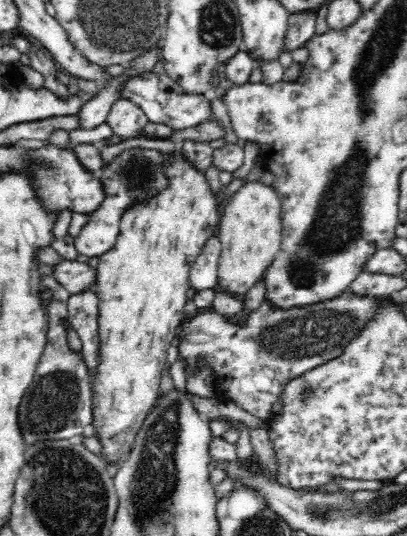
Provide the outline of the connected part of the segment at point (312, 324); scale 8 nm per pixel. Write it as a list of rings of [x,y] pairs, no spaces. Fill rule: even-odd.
[[[347,290],[326,305],[293,313],[271,313],[266,301],[261,312],[253,313],[244,324],[241,314],[229,324],[217,313],[199,311],[196,317],[181,324],[180,356],[186,359],[187,372],[197,354],[206,354],[218,376],[219,391],[226,392],[239,408],[266,425],[279,414],[273,408],[285,397],[286,386],[339,356],[344,343],[367,322],[375,304],[375,297],[360,297]]]

